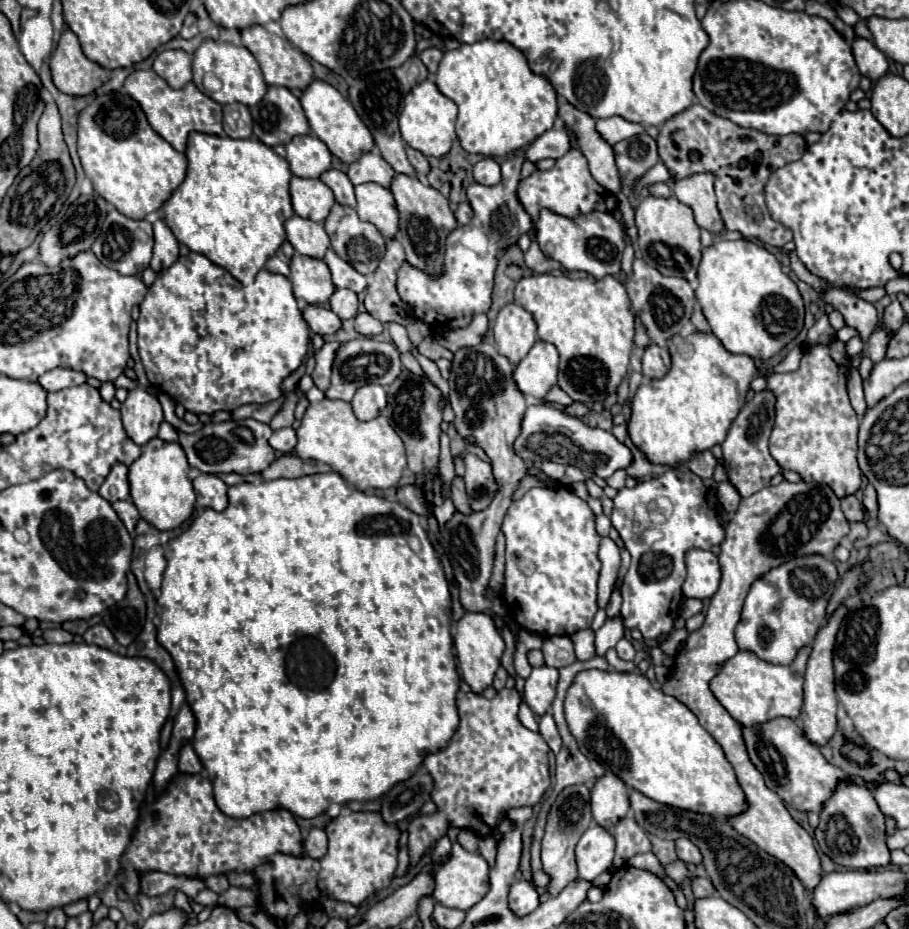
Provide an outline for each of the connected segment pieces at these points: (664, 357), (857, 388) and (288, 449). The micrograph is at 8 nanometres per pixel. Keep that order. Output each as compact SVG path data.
M650 343L642 353L642 373L646 379L660 379L670 369L670 353L666 347Z
M852 367L850 375L848 375L848 395L850 395L852 407L862 417L862 413L866 411L866 403L864 403L864 393L862 393L862 377L856 367Z
M284 427L272 433L272 437L268 439L268 443L272 445L272 449L282 451L282 453L292 453L296 447L296 431L292 427Z

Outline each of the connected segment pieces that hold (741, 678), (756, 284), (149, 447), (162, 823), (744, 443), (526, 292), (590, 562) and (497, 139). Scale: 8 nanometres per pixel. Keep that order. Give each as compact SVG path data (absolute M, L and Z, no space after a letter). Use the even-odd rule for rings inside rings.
M810 645L800 649L792 665L772 665L768 661L760 661L754 653L738 651L720 665L716 677L710 681L710 689L720 705L742 725L756 725L774 717L796 719L804 705L804 665L808 663L808 653L812 653Z
M714 241L704 253L698 267L698 289L696 299L708 319L712 333L722 341L730 353L748 355L752 359L770 359L778 355L804 327L804 299L796 283L782 273L780 261L766 249L754 245L752 241Z
M152 439L142 447L142 455L130 465L128 481L132 503L136 505L140 517L150 525L156 525L160 531L176 529L186 519L192 517L196 505L196 493L192 489L192 479L196 469L188 465L184 451L178 443L166 443L162 439Z
M178 775L168 791L156 801L142 805L140 825L122 857L124 873L118 881L130 897L138 893L138 871L164 871L172 875L186 875L206 879L226 871L250 871L260 863L272 859L274 853L302 853L302 835L294 815L286 809L256 813L248 819L234 819L224 815L212 795L212 783L206 775Z
M768 389L754 393L754 397L750 401L746 401L746 405L740 409L738 417L732 421L728 437L722 443L724 469L728 473L730 483L738 489L738 493L742 497L750 497L752 493L758 493L760 489L768 487L770 479L776 473L780 473L780 465L776 465L774 457L768 451L768 439L774 429L774 417L776 417L774 393Z
M532 275L520 279L516 285L516 303L530 311L538 325L538 337L546 343L552 343L560 353L560 373L558 387L570 395L572 401L580 403L602 403L610 393L616 393L618 385L628 373L632 345L634 345L634 313L626 289L614 277L594 281L586 279L568 279L564 275Z
M532 487L520 501L514 501L504 517L502 531L506 535L506 581L504 603L508 615L522 627L540 637L574 635L580 629L588 629L596 615L596 583L602 569L598 559L600 535L594 529L594 513L586 501L576 497L568 487Z
M482 39L446 51L436 73L436 85L460 109L456 133L468 153L486 157L514 153L548 131L558 117L556 91L550 81L532 73L524 53L508 45L508 41Z

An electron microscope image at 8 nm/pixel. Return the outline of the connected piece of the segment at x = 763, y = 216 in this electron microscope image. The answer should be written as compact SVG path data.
M690 105L684 113L668 119L658 133L660 161L668 167L672 179L690 177L692 173L714 173L714 191L718 209L728 231L740 231L746 237L756 237L764 243L782 247L792 239L792 231L772 219L764 201L764 185L768 177L804 155L806 139L802 135L772 137L756 129L744 129L702 105Z

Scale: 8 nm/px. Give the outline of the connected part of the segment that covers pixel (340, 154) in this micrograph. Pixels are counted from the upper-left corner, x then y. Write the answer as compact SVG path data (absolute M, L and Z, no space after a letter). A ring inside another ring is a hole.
M316 79L312 81L310 87L306 87L302 91L302 107L304 107L304 113L308 117L308 123L310 123L310 129L316 137L320 137L332 155L336 155L342 163L352 163L356 161L356 157L360 157L360 153L370 153L374 149L374 137L370 133L370 129L364 125L364 121L360 121L358 113L352 109L350 101L344 99L332 85Z

